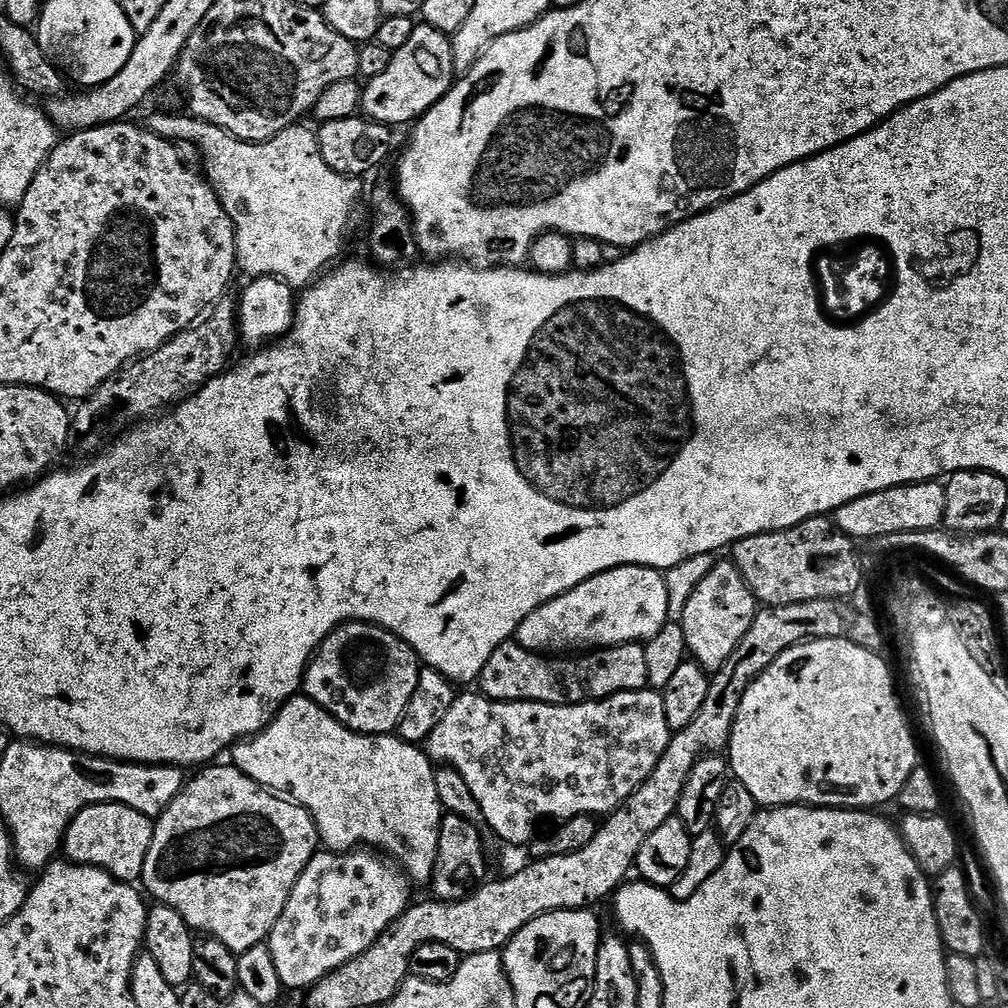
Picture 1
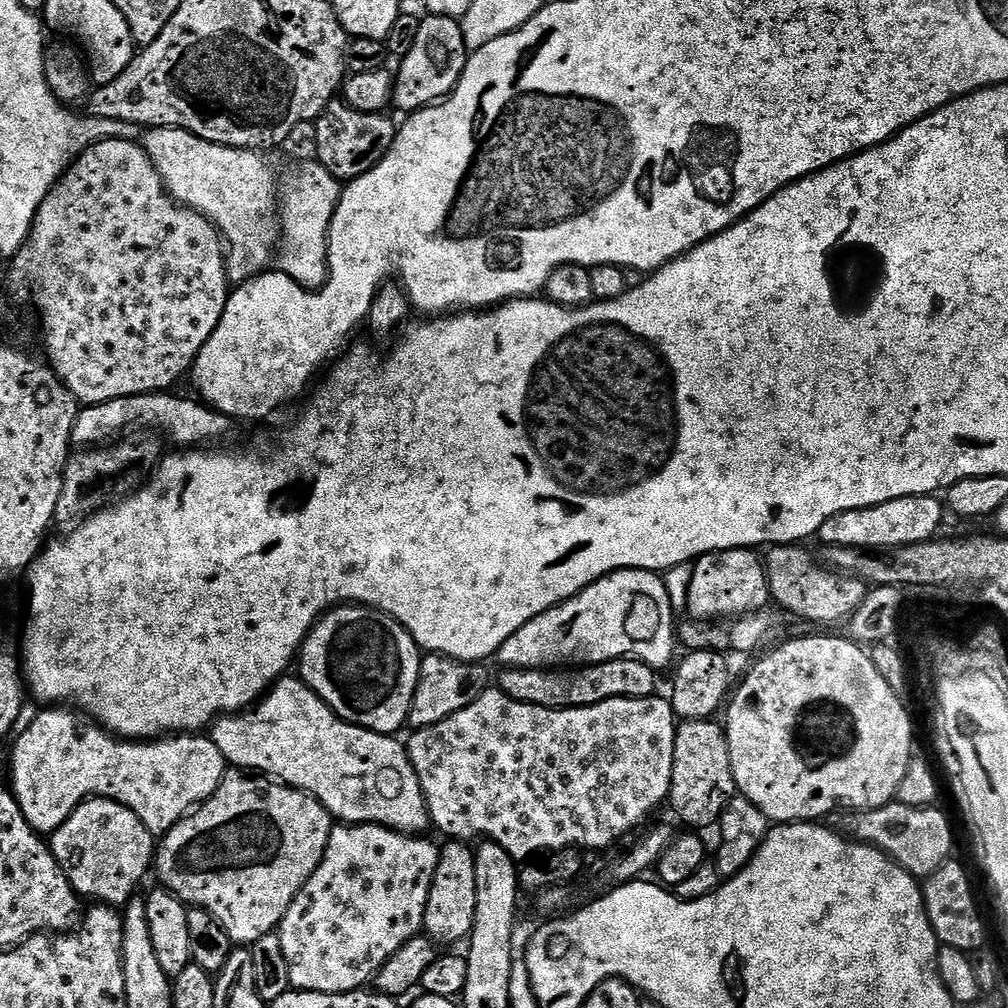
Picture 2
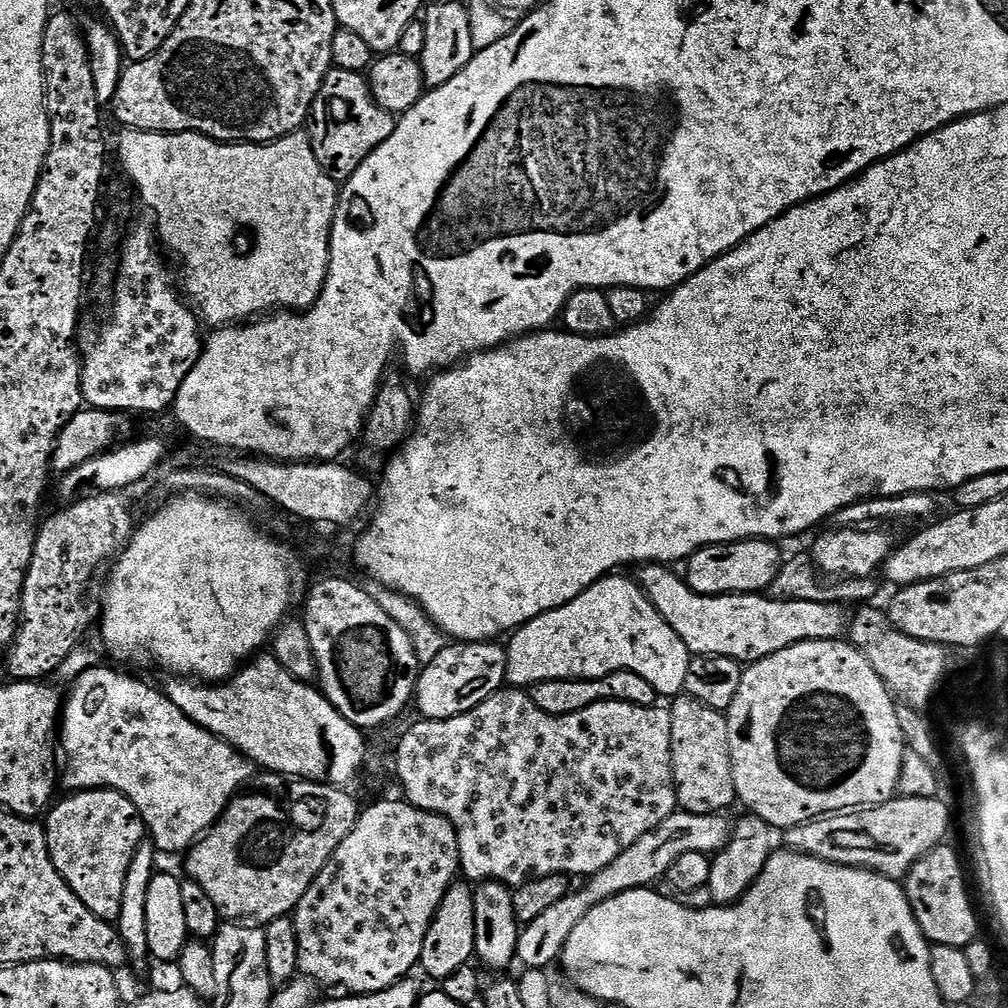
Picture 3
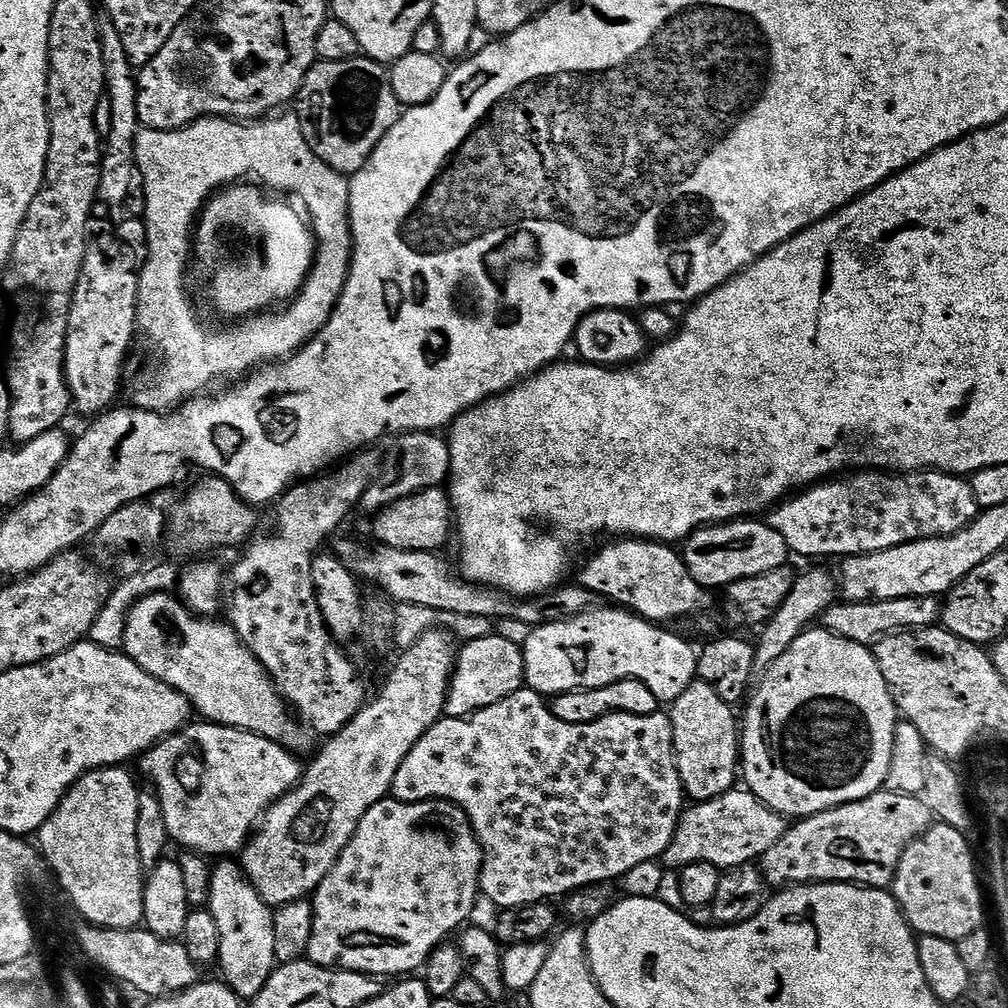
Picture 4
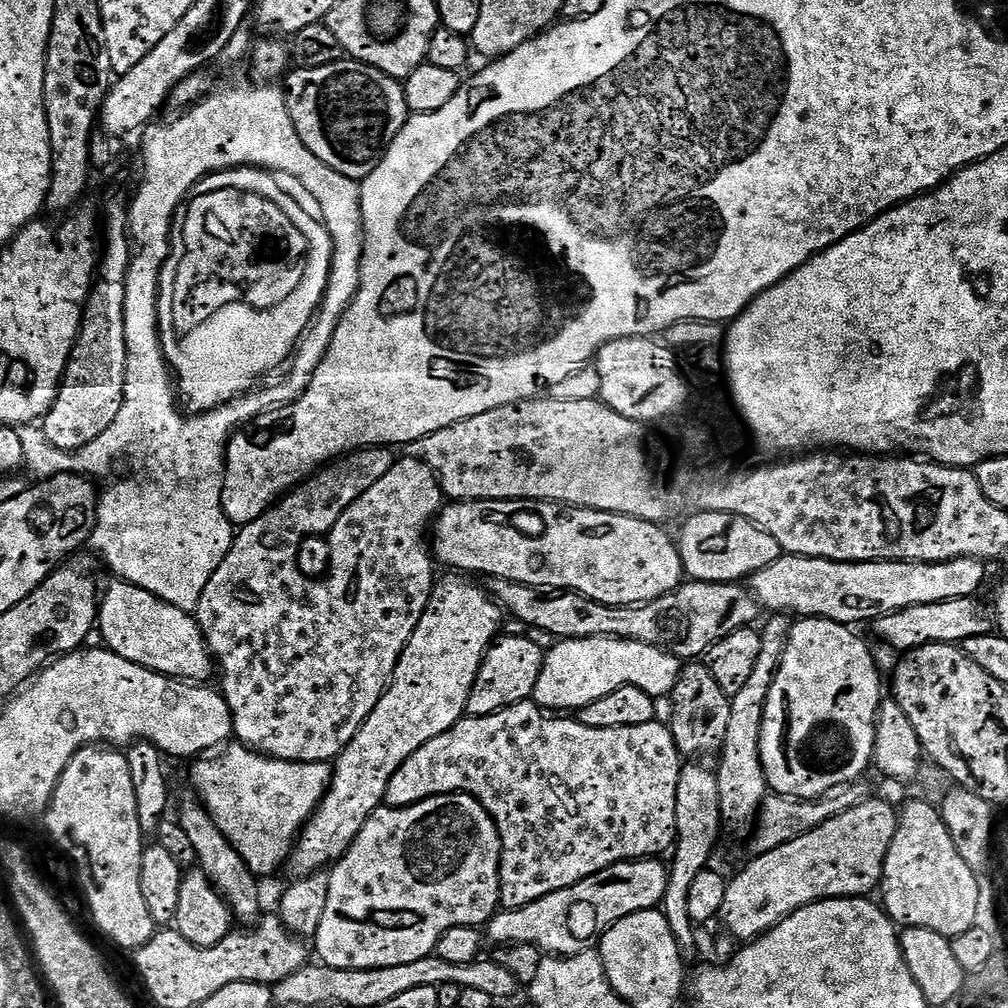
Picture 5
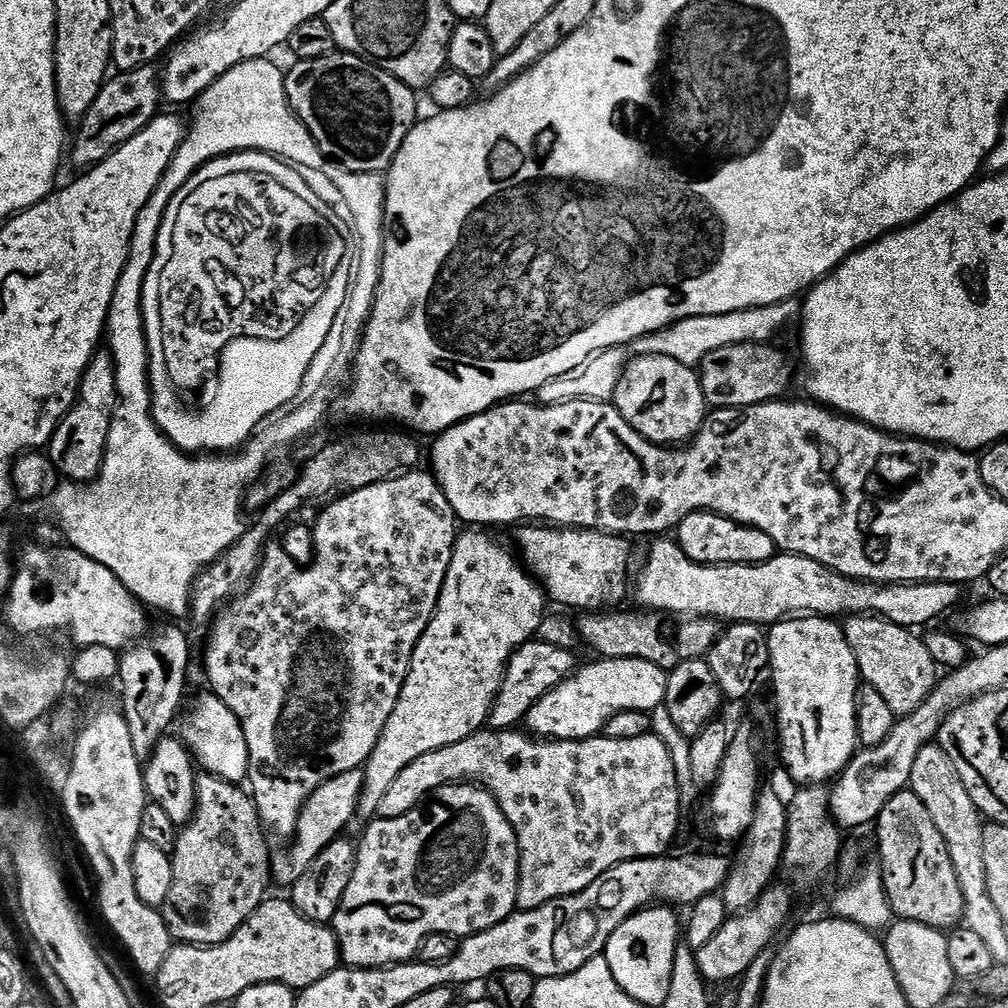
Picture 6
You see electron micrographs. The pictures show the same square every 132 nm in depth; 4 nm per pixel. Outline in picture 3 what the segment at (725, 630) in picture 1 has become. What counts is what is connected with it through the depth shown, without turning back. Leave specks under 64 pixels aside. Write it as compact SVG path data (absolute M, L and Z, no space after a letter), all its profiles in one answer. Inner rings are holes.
M736 540L733 544L709 544L688 557L688 585L703 596L760 594L771 589L782 563L777 545L770 540Z

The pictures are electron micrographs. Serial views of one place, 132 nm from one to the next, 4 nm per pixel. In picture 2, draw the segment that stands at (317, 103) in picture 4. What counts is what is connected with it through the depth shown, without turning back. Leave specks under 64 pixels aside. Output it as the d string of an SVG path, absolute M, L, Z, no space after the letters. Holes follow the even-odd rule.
M334 98L314 121L314 127L316 127L315 159L323 168L330 170L332 177L341 182L347 182L366 174L387 154L396 137L397 125L395 123L392 125L386 117L387 115L378 112L354 110L343 98Z

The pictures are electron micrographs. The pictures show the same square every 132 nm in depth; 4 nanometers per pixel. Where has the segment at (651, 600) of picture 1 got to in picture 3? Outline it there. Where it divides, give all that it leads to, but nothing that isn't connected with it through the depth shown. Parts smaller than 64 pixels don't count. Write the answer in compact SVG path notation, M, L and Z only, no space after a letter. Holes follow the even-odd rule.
M609 574L595 580L578 598L542 613L538 618L523 624L511 633L507 641L506 681L511 687L521 690L534 684L551 680L597 680L615 672L642 674L650 686L654 686L657 697L675 698L684 692L686 670L690 670L693 655L686 642L670 630L666 618L650 602L635 579L627 580L624 574Z

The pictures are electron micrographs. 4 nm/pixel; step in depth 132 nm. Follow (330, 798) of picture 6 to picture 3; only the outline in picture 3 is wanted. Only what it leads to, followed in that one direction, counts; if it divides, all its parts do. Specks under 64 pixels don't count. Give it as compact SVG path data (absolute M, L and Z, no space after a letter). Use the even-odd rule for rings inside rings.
M88 668L69 686L58 721L58 748L68 759L62 764L63 783L65 780L72 790L114 788L130 798L144 819L151 843L161 853L187 853L209 828L220 821L228 804L254 771L248 757L182 714L161 689L159 692L146 681L127 676L116 668Z

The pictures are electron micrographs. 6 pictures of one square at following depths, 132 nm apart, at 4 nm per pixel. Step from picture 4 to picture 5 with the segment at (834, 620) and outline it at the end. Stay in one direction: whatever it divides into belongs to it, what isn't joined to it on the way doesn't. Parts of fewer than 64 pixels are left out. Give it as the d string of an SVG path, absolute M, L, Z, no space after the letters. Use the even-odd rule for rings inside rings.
M969 598L903 608L898 612L877 616L874 627L877 634L884 639L881 641L897 654L907 654L927 644L959 645L966 638L986 636L993 631L993 621L984 617L983 610L975 604L976 602L975 599Z

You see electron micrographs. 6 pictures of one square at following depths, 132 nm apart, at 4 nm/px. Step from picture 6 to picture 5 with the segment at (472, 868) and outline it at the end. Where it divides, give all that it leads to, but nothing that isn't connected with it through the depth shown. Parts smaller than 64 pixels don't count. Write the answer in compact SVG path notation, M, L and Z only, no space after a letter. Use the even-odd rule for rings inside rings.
M453 792L450 796L431 796L428 800L418 802L409 808L381 806L377 808L376 811L372 813L372 817L364 823L364 829L354 838L354 842L346 849L343 856L331 865L330 871L328 872L328 881L330 882L330 891L326 894L326 911L322 914L322 922L318 925L318 930L314 937L314 943L316 943L316 948L314 944L314 952L315 955L316 952L320 955L318 960L323 967L353 972L354 970L374 970L375 968L385 968L386 966L402 966L406 962L418 962L418 958L426 958L435 953L436 944L442 938L442 934L446 934L446 930L457 928L458 926L470 926L471 928L484 926L496 915L500 908L500 835L496 829L496 823L492 821L486 809L484 809L474 797L465 792Z

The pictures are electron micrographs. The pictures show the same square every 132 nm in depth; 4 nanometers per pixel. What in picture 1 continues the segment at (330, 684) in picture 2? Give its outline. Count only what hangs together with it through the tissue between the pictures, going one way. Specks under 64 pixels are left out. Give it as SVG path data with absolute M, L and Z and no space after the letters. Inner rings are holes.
M350 620L347 624L341 624L339 628L335 628L332 633L322 641L320 649L314 653L311 662L308 663L308 669L304 671L304 683L302 685L303 695L309 696L311 700L318 706L322 706L328 711L334 719L342 722L351 732L362 732L365 736L383 736L392 734L400 727L400 719L406 710L406 706L410 702L410 697L414 694L414 686L418 686L418 674L422 667L422 661L413 648L406 642L402 642L402 638L395 636L390 630L381 628L379 624L364 624L361 620Z

